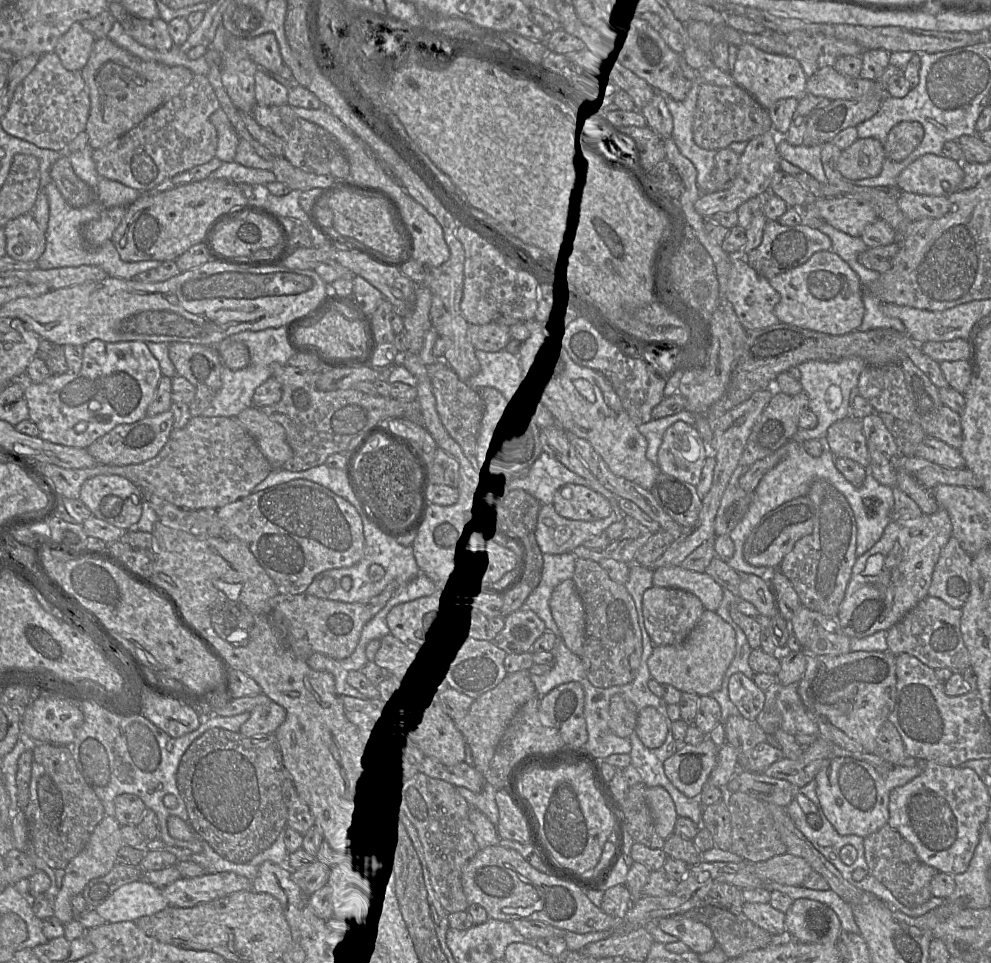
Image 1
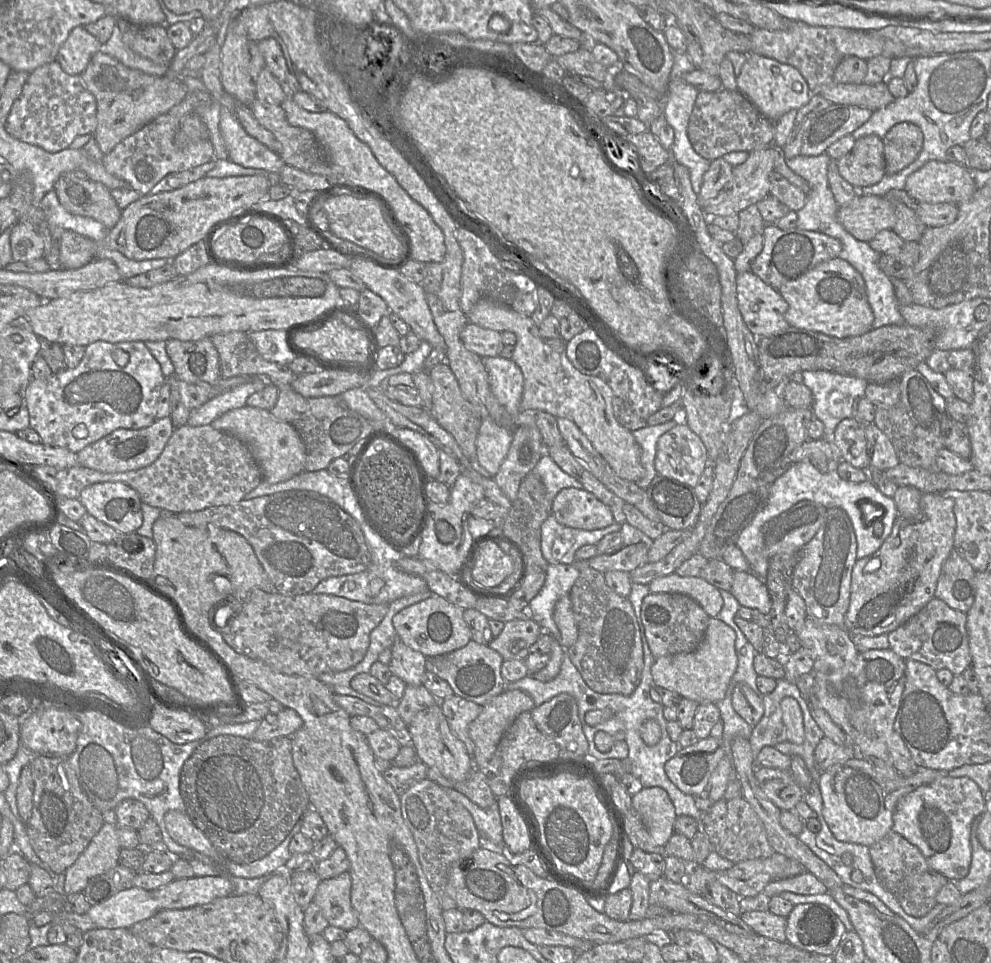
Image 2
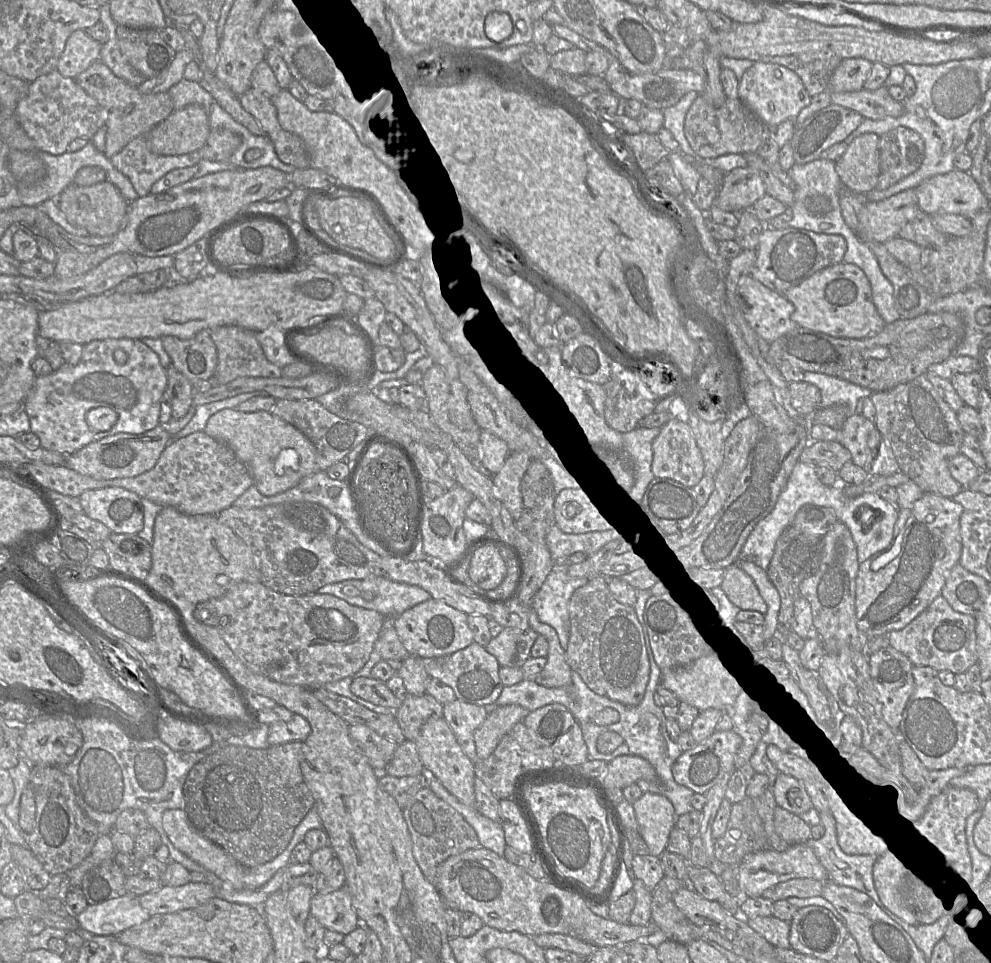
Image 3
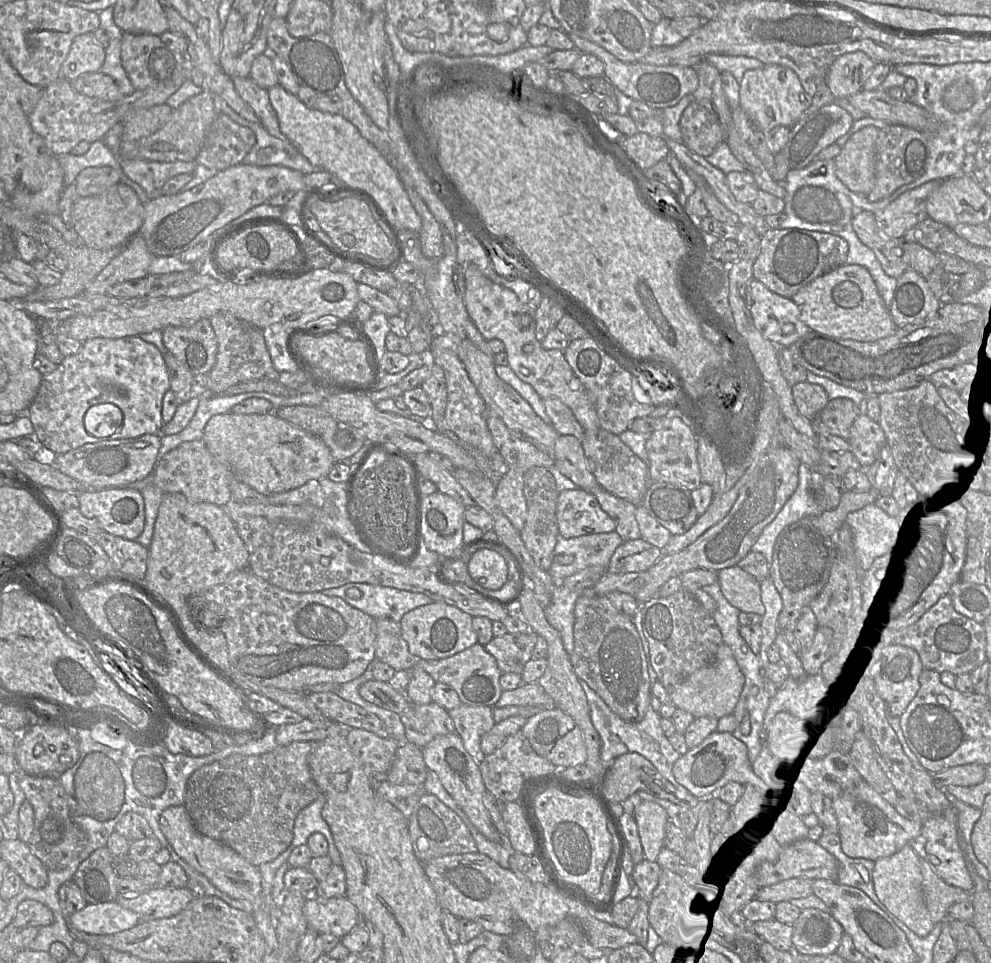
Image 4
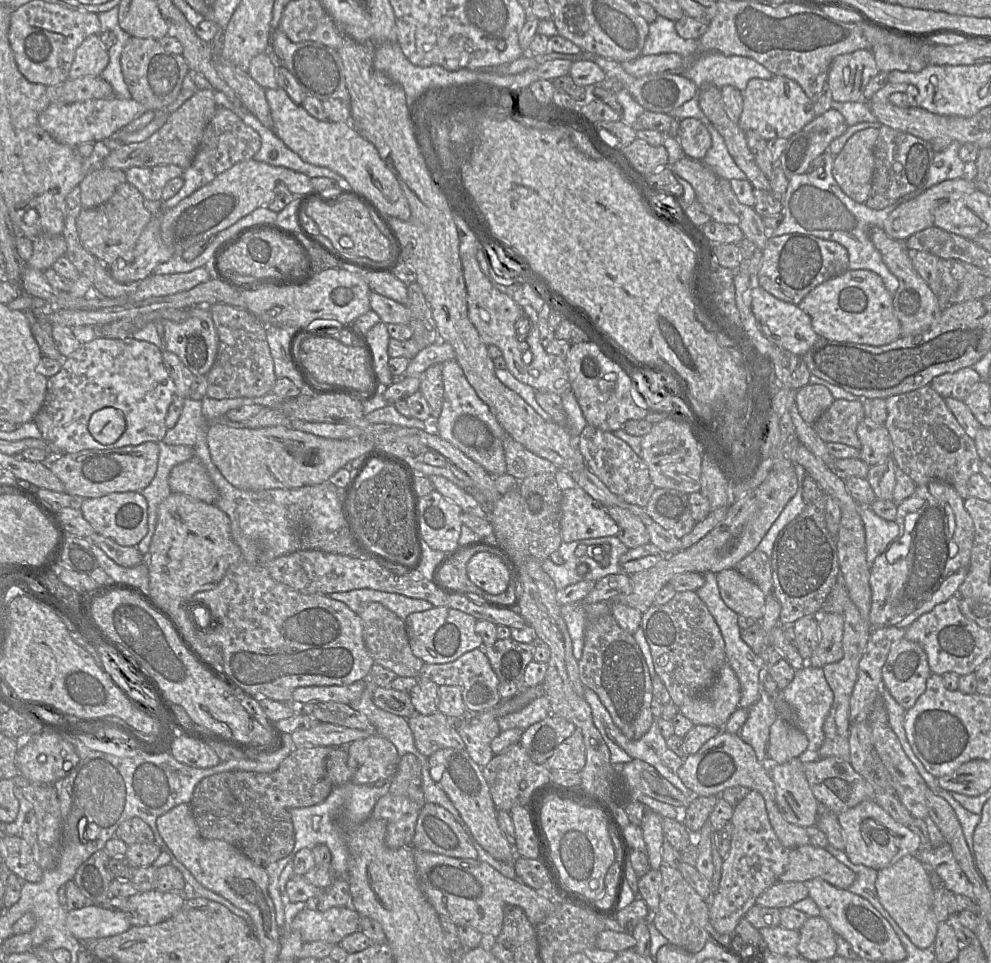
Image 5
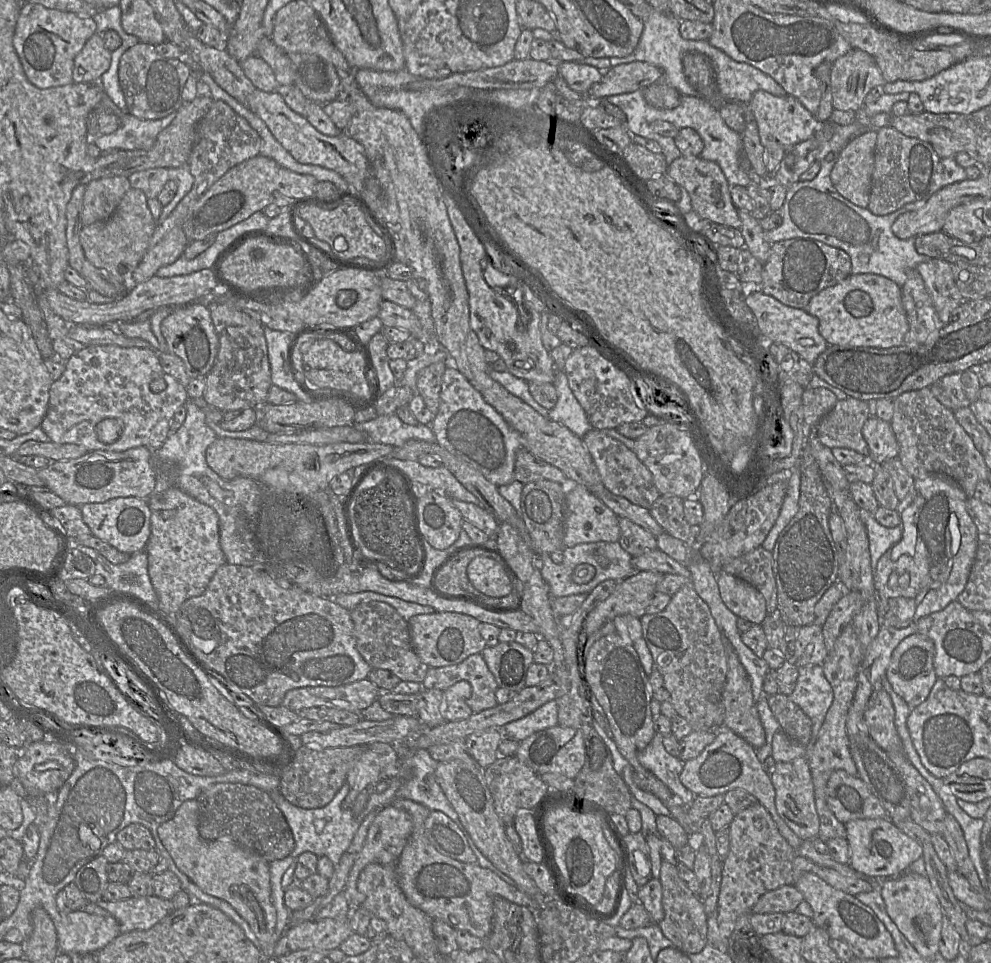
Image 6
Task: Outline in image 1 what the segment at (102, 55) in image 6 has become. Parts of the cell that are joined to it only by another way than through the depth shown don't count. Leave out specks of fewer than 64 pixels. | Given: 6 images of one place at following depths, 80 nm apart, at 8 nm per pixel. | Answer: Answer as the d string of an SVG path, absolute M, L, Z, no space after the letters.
M75 22L57 41L54 52L68 71L81 71L86 65L96 38Z

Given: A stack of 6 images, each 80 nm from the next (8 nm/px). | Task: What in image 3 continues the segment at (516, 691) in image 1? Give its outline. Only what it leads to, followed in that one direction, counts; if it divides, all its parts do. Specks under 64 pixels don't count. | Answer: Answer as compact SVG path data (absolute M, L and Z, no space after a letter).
M516 704L499 706L491 710L485 721L474 732L478 759L484 760L488 758L496 749L501 739L515 724L523 721L529 712Z

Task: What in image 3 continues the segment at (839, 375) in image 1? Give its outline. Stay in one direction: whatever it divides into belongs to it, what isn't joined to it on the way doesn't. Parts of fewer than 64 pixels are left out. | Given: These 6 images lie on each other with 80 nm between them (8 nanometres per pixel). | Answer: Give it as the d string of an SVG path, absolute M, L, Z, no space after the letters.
M805 371L803 381L815 385L821 394L820 408L834 404L844 404L855 415L855 406L859 399L870 397L871 390L833 376L817 372Z

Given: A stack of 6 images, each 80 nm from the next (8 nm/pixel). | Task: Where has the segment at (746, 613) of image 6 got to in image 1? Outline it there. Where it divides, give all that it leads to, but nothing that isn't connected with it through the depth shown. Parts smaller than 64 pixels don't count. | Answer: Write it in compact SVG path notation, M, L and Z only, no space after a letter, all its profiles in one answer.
M740 574L739 598L752 603L764 616L779 614L770 583L754 574Z

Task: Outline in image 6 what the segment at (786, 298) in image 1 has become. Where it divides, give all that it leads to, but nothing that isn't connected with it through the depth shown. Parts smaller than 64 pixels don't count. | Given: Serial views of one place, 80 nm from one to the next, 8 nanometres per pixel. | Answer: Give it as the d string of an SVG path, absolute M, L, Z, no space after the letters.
M851 274L812 297L804 310L818 319L818 331L828 345L887 349L903 345L909 330L901 287L876 274Z

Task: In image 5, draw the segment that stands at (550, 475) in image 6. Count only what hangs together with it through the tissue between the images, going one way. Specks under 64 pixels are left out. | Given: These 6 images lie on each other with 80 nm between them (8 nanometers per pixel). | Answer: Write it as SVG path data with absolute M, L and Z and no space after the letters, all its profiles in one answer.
M505 435L503 449L506 473L518 481L540 473L555 474L559 470L553 462L532 453L510 435Z

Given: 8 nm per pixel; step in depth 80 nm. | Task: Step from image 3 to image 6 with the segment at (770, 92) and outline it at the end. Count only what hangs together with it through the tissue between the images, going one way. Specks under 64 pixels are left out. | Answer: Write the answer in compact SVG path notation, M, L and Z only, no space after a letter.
M756 91L748 103L758 125L759 137L764 147L769 144L780 144L791 147L810 139L820 126L817 118L801 102L791 95L778 97L766 91Z

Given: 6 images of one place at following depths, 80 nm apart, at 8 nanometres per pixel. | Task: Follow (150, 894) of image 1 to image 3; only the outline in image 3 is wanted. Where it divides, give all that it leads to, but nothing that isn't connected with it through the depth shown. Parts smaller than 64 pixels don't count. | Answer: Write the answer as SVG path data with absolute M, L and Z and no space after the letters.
M126 893L99 904L88 905L76 919L80 928L92 934L115 936L150 917L140 905L138 896Z

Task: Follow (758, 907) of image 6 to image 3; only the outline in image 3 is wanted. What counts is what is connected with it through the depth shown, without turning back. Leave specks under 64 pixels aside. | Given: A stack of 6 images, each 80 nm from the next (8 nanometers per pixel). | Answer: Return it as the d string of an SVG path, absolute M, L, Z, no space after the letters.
M793 878L766 889L761 896L772 902L786 900L789 897L809 898L821 896L823 883L812 878Z

